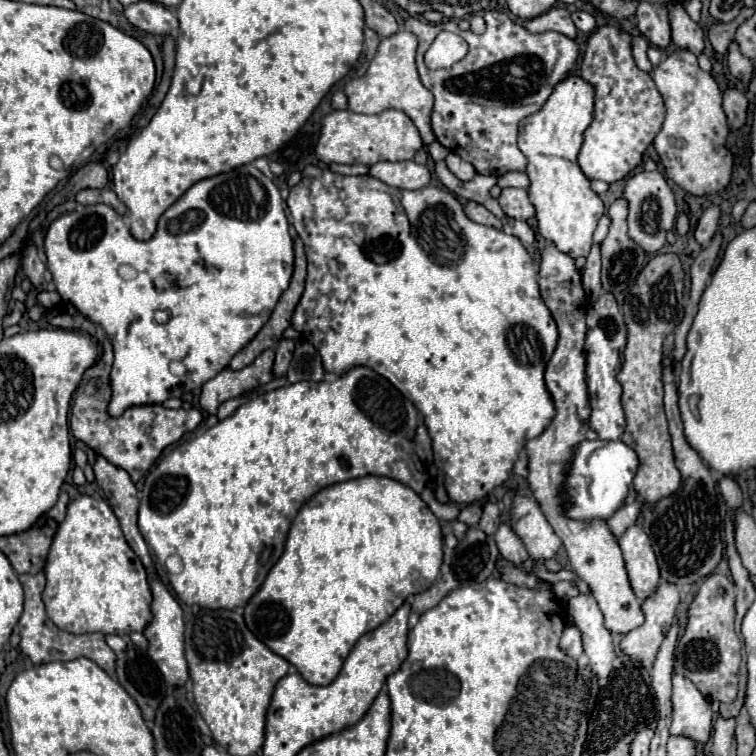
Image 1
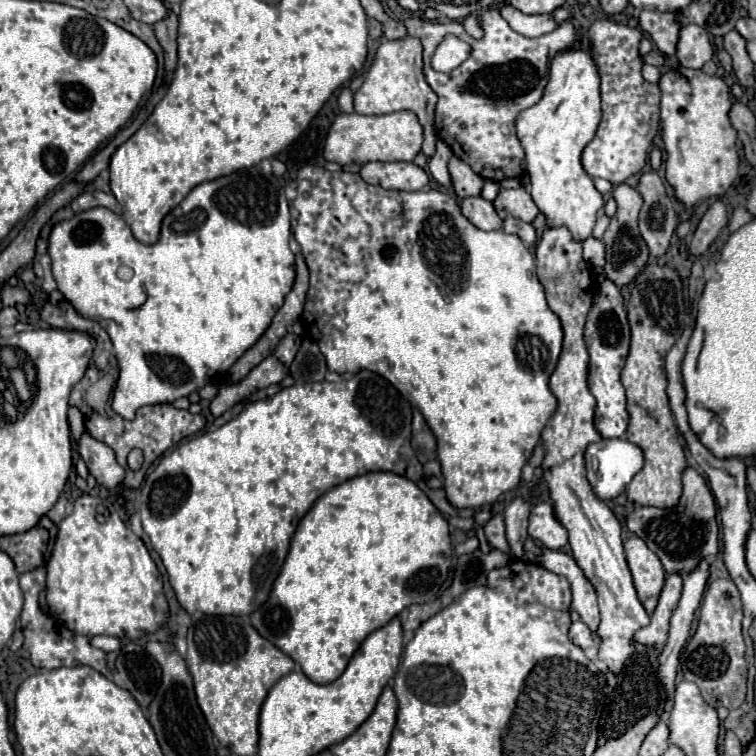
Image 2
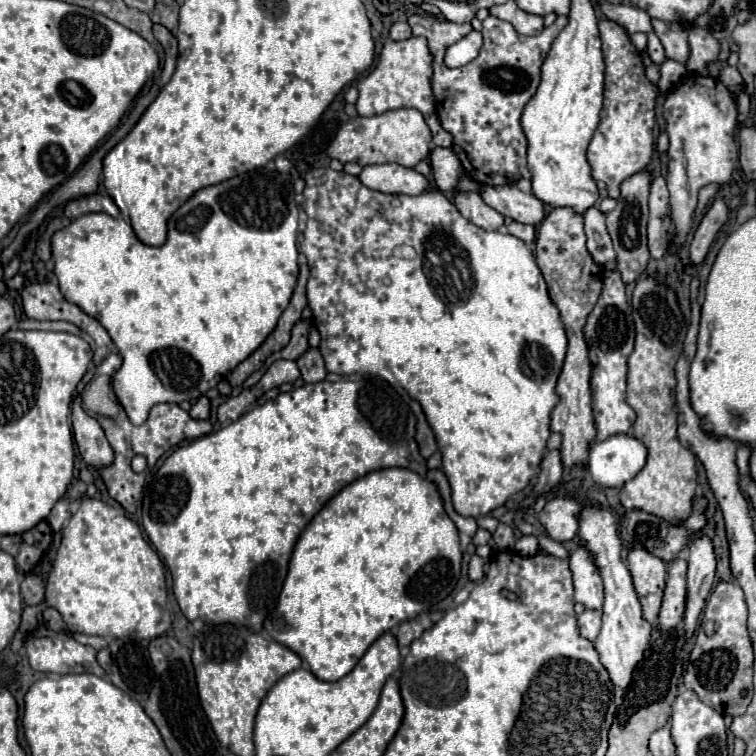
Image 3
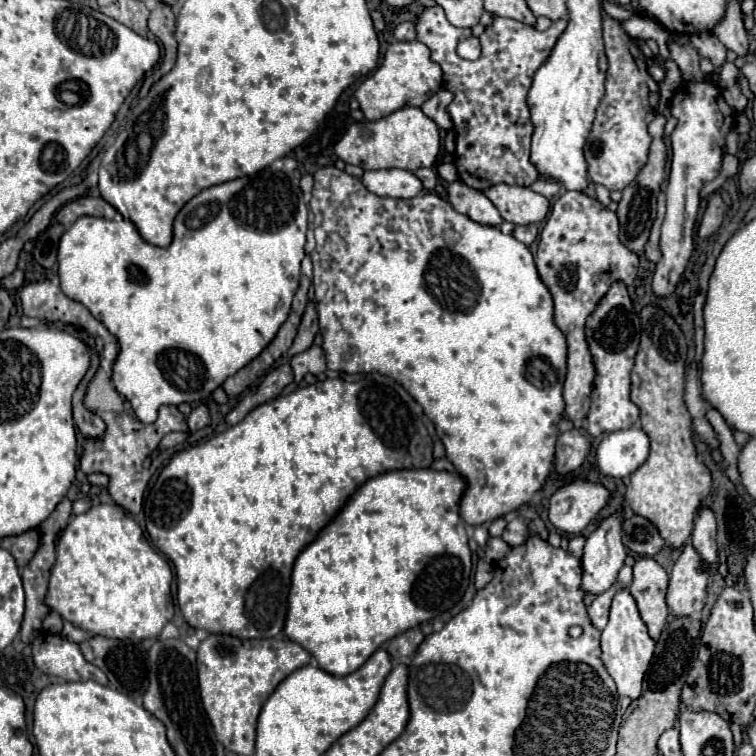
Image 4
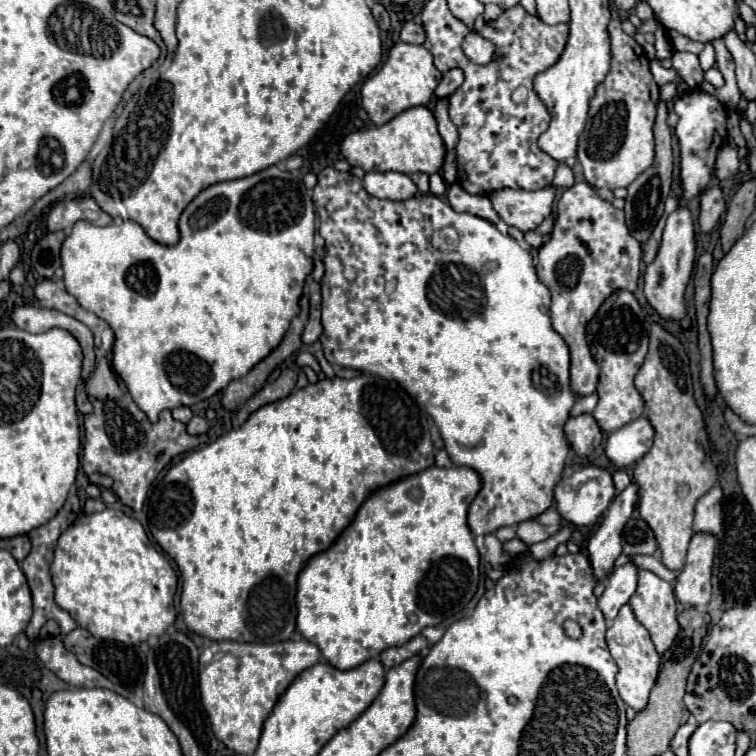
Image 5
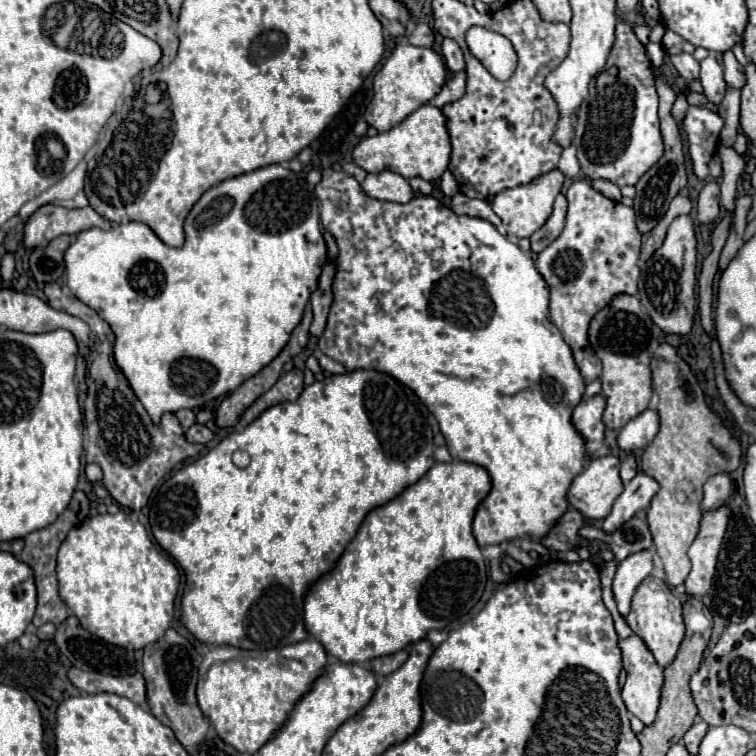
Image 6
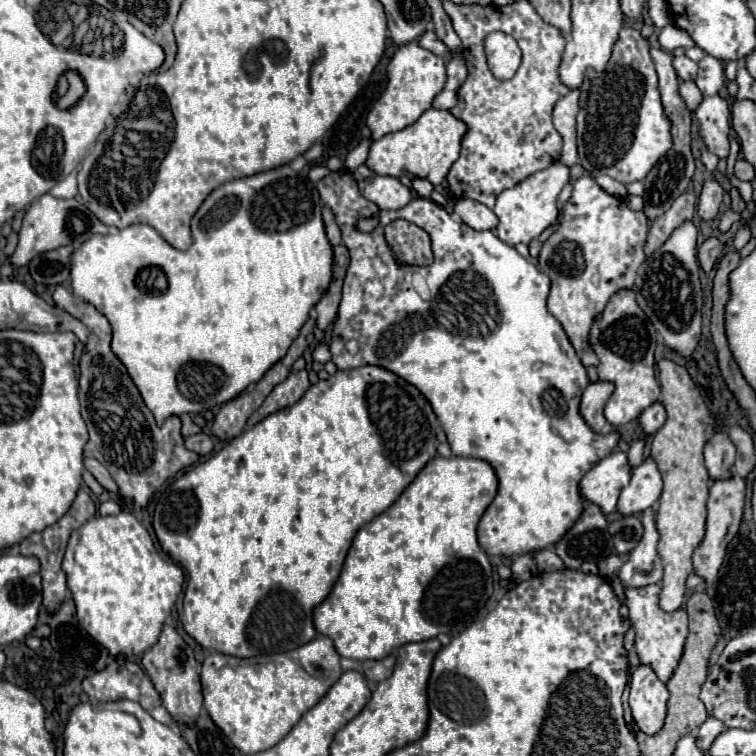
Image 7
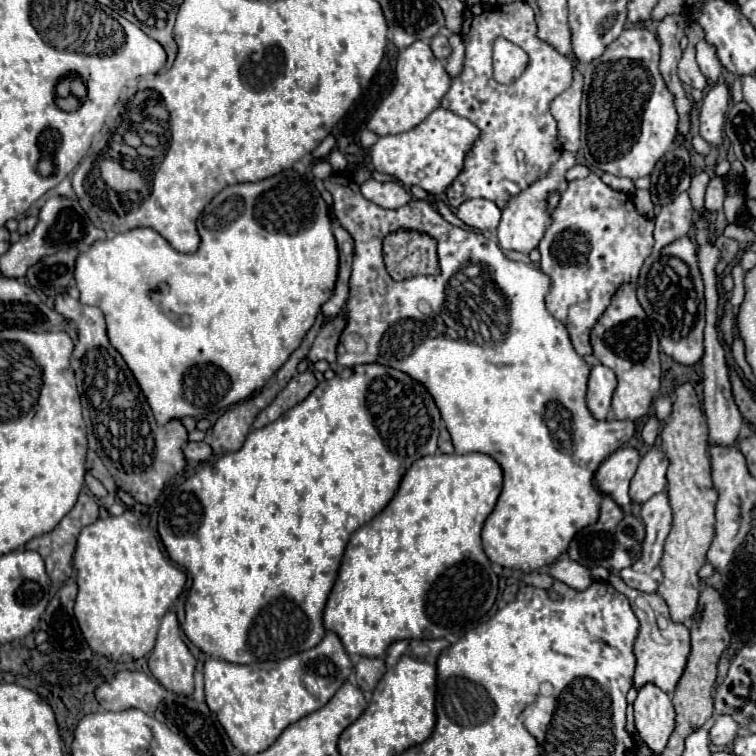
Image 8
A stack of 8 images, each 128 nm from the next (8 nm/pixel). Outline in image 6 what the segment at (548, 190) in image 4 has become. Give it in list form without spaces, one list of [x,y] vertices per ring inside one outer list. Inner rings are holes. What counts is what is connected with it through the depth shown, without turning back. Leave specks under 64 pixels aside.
[[[568,146],[562,156],[560,156],[560,164],[558,164],[558,170],[568,176],[568,178],[576,178],[580,174],[580,164],[576,160],[576,148],[574,146]]]

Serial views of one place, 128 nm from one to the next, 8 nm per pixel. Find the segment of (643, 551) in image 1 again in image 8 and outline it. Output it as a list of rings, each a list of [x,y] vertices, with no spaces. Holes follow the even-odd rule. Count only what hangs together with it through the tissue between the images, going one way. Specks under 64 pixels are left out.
[[[612,574],[608,578],[608,582],[630,600],[632,612],[636,614],[636,618],[640,622],[640,630],[638,630],[636,642],[634,642],[634,656],[636,656],[634,684],[636,684],[636,688],[644,686],[646,682],[654,682],[664,692],[674,692],[674,688],[676,688],[676,684],[684,672],[688,654],[690,654],[690,630],[688,630],[688,626],[670,620],[668,606],[656,592],[648,594],[648,592],[634,590],[634,588],[626,586],[622,582],[622,578],[616,574]]]

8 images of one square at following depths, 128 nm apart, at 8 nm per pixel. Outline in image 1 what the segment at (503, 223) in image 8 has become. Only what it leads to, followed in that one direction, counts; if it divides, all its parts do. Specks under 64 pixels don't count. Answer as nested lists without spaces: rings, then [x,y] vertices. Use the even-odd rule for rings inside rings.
[[[504,188],[498,196],[498,202],[506,216],[528,220],[534,216],[534,206],[528,200],[528,192],[524,188]]]

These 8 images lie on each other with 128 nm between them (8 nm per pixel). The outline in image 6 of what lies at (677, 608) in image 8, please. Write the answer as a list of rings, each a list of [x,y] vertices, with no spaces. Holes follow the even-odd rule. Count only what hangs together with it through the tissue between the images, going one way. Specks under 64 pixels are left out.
[[[662,342],[650,362],[652,388],[658,394],[660,432],[644,450],[640,470],[660,484],[660,490],[646,508],[646,520],[654,536],[656,552],[666,570],[666,582],[678,586],[690,572],[686,556],[692,540],[698,534],[702,518],[702,486],[718,472],[734,472],[740,464],[740,446],[724,428],[722,420],[704,402],[702,388],[696,382],[690,366],[678,356],[676,348]]]

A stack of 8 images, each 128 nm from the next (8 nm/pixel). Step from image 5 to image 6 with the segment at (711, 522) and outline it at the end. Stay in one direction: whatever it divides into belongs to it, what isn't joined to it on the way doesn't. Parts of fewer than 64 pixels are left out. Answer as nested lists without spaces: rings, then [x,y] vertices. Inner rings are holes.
[[[716,474],[712,476],[706,484],[704,484],[704,500],[702,500],[702,510],[714,510],[726,504],[728,496],[730,496],[730,488],[732,482],[728,478],[728,474]]]

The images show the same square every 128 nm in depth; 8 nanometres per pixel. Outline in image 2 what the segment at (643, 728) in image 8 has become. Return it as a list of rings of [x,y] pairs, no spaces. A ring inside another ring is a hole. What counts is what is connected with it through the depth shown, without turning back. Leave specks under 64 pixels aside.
[[[546,228],[538,248],[536,248],[536,266],[538,266],[538,280],[544,286],[546,300],[550,310],[560,318],[562,330],[564,330],[564,342],[562,342],[562,352],[558,358],[558,364],[550,376],[550,390],[558,400],[556,414],[550,418],[550,422],[542,430],[542,442],[546,448],[546,456],[542,462],[542,480],[548,484],[552,506],[554,506],[554,516],[556,520],[568,530],[568,542],[572,548],[572,556],[584,576],[592,582],[596,594],[598,594],[598,606],[600,606],[600,628],[598,628],[598,638],[600,638],[600,648],[598,648],[598,658],[614,672],[618,674],[624,668],[624,662],[632,654],[632,636],[638,628],[648,626],[650,616],[642,608],[634,584],[632,584],[632,574],[628,570],[628,562],[624,556],[624,546],[622,546],[622,528],[612,514],[612,510],[594,496],[588,480],[586,480],[586,468],[584,468],[584,452],[586,446],[592,442],[602,440],[594,426],[594,408],[596,400],[588,390],[588,350],[584,344],[584,322],[586,314],[592,306],[594,300],[594,280],[592,280],[592,270],[582,258],[582,242],[576,242],[572,234],[566,228]]]

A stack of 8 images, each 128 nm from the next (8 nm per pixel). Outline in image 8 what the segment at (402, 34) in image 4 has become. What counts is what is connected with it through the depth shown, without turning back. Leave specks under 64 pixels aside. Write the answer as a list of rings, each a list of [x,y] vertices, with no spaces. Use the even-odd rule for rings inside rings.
[[[444,34],[434,36],[434,38],[430,40],[430,48],[432,48],[432,52],[434,52],[434,56],[436,56],[438,60],[446,60],[446,58],[450,56],[450,52],[452,52],[452,48],[450,48],[450,44],[448,44],[448,38],[446,38]]]

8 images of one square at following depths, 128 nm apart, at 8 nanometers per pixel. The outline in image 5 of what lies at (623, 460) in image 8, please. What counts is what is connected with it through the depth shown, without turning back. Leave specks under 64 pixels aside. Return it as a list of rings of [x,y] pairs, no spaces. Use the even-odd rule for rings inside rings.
[[[584,466],[576,470],[570,478],[564,478],[554,488],[554,506],[562,520],[574,524],[576,528],[588,528],[596,522],[596,518],[608,508],[614,498],[614,482],[608,470],[596,466]]]

